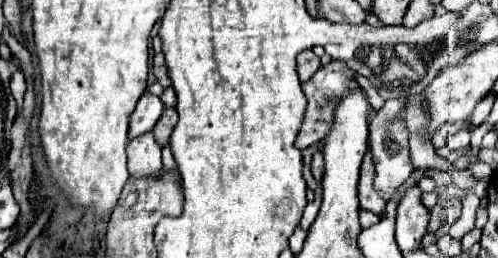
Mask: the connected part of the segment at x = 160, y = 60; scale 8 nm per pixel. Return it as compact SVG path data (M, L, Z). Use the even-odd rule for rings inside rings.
M156 53L154 55L152 69L154 69L156 79L162 83L162 87L170 87L170 75L168 75L168 67L166 67L166 61L164 61L164 55L162 53Z

